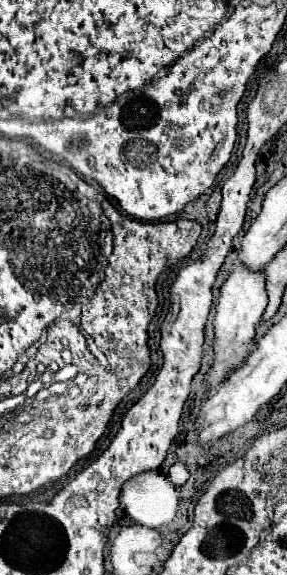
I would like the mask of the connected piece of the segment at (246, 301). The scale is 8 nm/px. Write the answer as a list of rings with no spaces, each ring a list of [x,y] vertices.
[[[237,264],[225,284],[221,286],[221,296],[215,314],[215,364],[207,378],[207,388],[217,388],[229,372],[233,372],[247,356],[251,340],[255,338],[255,328],[261,322],[261,316],[267,306],[267,290],[263,272],[247,272],[243,264]]]

